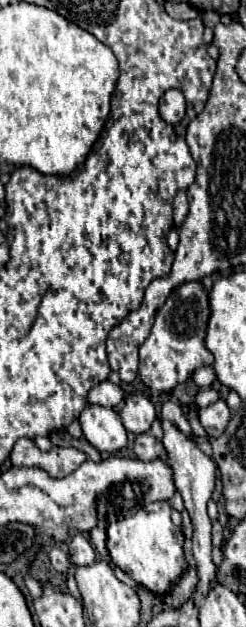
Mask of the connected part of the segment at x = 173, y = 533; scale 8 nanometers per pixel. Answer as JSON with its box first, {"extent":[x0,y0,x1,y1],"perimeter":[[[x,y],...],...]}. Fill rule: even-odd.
{"extent":[107,502,187,594],"perimeter":[[[153,502],[141,508],[135,516],[107,526],[107,550],[115,566],[129,574],[139,586],[153,594],[167,594],[187,568],[183,554],[183,532],[171,522],[171,504]]]}

